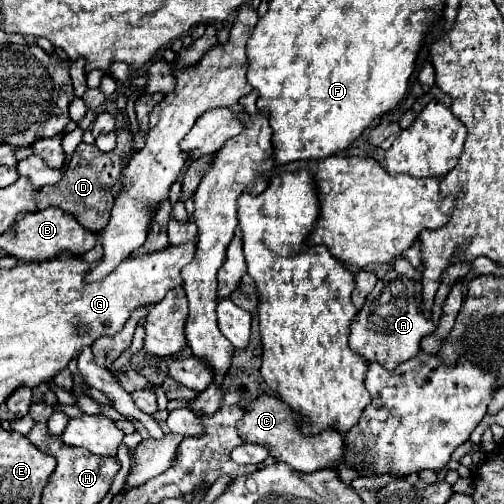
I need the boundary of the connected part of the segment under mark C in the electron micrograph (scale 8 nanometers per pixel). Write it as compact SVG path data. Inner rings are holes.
M260 396L248 406L246 414L236 424L236 428L242 440L266 446L270 450L270 456L274 456L278 462L290 464L298 472L316 472L324 468L334 470L340 462L344 462L346 450L344 450L342 434L338 430L326 428L316 436L306 436L300 432L300 426L296 420L298 420L298 414L290 406L286 406L286 402L274 396Z

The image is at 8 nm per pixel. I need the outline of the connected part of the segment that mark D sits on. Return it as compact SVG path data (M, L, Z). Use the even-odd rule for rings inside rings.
M120 128L118 138L116 138L116 148L112 152L100 152L94 144L78 144L76 152L72 154L66 172L62 176L62 180L54 186L44 186L38 190L36 194L36 206L38 210L44 210L48 206L58 206L62 210L68 210L72 216L76 216L76 220L80 220L84 226L88 226L92 232L98 232L100 226L104 226L104 222L108 222L108 210L112 204L112 184L118 180L120 170L124 166L124 160L128 160L132 156L134 148L134 138L130 134L130 130Z

